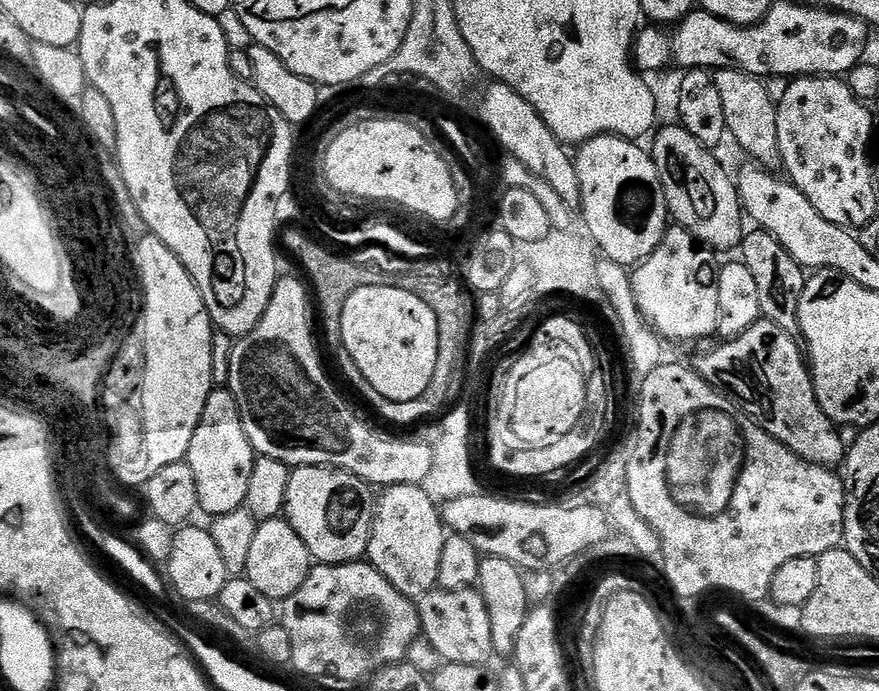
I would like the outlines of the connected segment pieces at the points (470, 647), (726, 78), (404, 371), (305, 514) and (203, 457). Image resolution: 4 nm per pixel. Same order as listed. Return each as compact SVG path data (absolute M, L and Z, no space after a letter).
M436 587L420 599L418 607L423 639L428 640L434 650L438 650L445 665L483 665L484 659L493 655L490 611L487 610L483 594L475 587L454 590Z
M722 68L715 73L718 95L722 97L722 110L726 113L728 132L736 139L736 144L749 156L749 161L769 170L781 167L780 147L778 146L777 101L772 100L763 79L751 76L737 68Z
M362 286L346 298L340 329L342 342L350 358L354 358L354 366L362 370L362 378L382 394L384 401L410 402L430 386L434 366L438 366L438 318L434 318L434 310L418 294L394 286Z
M340 468L291 469L283 515L298 538L306 542L313 561L322 564L359 561L368 551L373 507L373 489L354 474Z
M217 387L206 398L206 410L202 410L198 430L194 430L194 438L190 438L186 457L197 486L199 511L209 512L209 517L215 518L243 509L246 490L250 490L250 474L254 474L257 459L242 426L238 402L234 402L227 387Z

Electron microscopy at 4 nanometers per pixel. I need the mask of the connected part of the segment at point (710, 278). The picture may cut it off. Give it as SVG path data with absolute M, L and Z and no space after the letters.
M669 227L668 233L662 238L658 250L650 254L642 263L635 265L631 273L634 298L637 299L638 310L649 327L663 338L669 340L704 340L707 336L715 337L718 326L718 286L716 285L717 253L700 243L696 237L682 227Z

